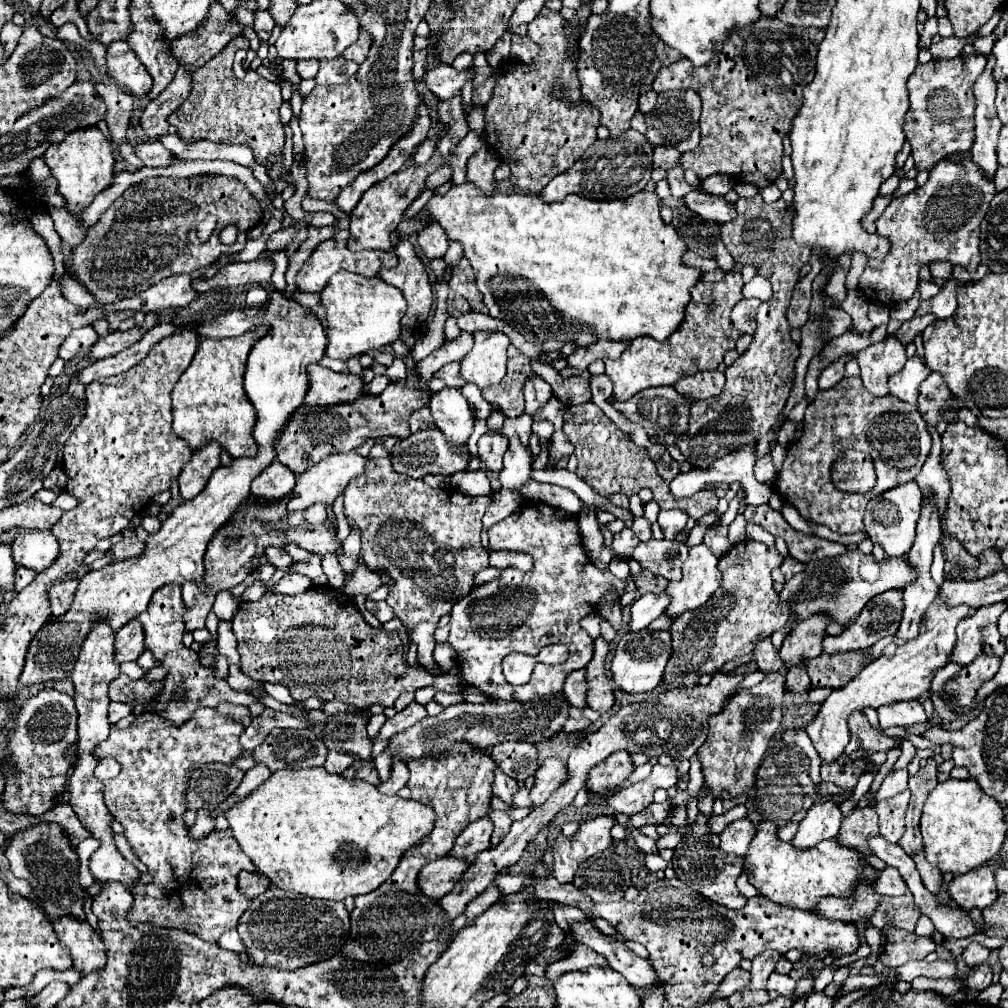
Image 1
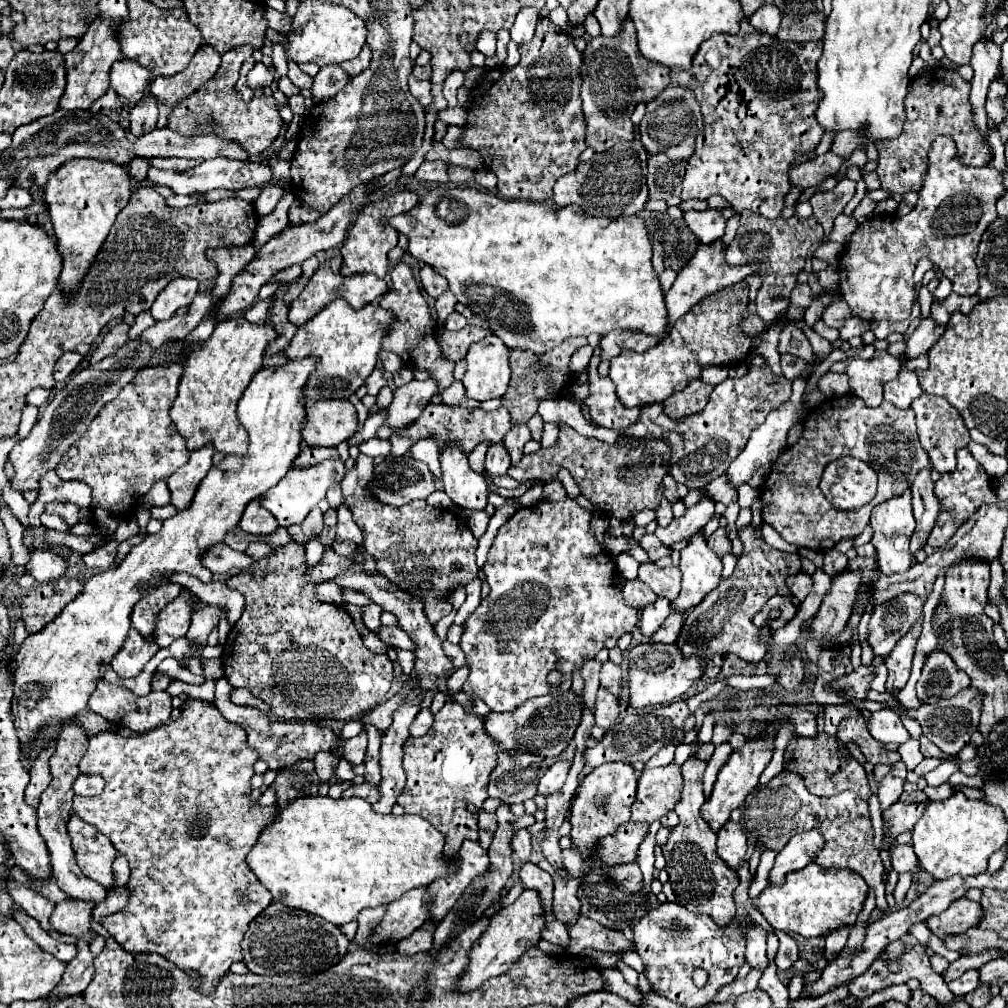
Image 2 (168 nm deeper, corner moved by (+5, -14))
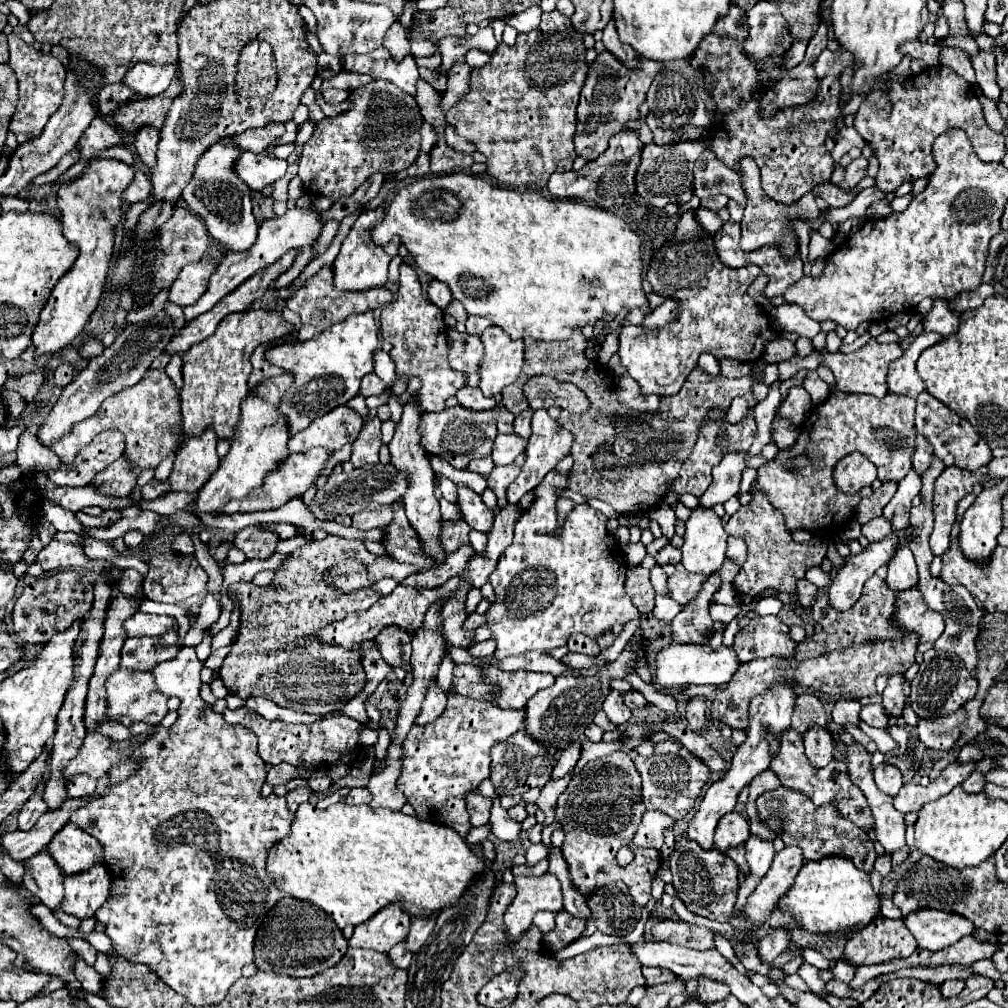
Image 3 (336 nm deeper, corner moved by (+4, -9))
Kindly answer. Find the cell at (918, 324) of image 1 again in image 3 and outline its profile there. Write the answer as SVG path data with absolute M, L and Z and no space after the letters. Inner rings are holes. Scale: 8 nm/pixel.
M936 299L934 307L922 319L922 323L924 323L926 331L936 331L936 333L942 333L944 337L948 337L950 333L956 333L958 319L960 319L960 313L952 313L952 309L948 309L948 301Z

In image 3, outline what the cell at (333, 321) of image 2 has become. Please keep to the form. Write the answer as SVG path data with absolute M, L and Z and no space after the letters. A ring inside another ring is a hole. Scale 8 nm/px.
M374 313L346 317L344 321L322 331L316 339L298 341L296 345L278 345L264 353L264 359L292 375L294 383L280 399L280 413L288 421L290 437L306 429L314 419L330 413L332 409L346 405L360 391L360 381L374 369L372 353L378 347L378 327Z

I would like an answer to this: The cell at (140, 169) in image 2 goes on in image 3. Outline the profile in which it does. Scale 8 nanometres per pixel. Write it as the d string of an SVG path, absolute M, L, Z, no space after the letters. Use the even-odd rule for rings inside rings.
M138 171L136 177L134 177L134 183L124 191L124 203L132 205L132 203L140 203L140 201L146 201L152 191L152 185L150 185L150 179L146 173Z

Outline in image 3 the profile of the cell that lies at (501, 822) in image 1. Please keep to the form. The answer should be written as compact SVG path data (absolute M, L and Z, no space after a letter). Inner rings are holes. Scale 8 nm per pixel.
M472 791L466 797L466 809L470 813L470 825L472 827L480 827L488 823L490 817L490 807L492 807L492 799L484 797L480 791Z

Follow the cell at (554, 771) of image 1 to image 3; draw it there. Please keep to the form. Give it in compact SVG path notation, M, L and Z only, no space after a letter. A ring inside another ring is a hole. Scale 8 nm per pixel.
M580 741L568 745L568 747L562 751L562 755L560 755L560 759L558 759L556 767L554 767L552 779L560 779L560 777L564 777L570 769L574 769L574 765L576 765L578 759L580 759L580 751L582 751L582 743L580 743Z

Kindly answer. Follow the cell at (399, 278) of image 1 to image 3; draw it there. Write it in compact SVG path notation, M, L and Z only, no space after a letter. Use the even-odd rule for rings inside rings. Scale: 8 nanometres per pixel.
M400 265L400 289L394 301L384 307L380 313L380 333L386 341L392 343L390 357L396 363L396 379L400 377L420 377L422 387L418 391L418 409L420 413L438 413L446 405L448 397L454 397L456 389L466 385L464 373L454 371L448 365L448 337L446 325L442 321L442 311L432 305L420 289L416 271L410 265Z

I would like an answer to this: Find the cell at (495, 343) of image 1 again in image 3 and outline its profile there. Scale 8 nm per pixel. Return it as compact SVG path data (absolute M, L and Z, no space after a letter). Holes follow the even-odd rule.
M492 325L482 333L482 343L484 343L484 361L482 367L478 371L478 375L482 377L480 381L480 389L486 397L496 397L506 385L514 383L522 371L522 363L524 363L524 341L522 339L510 339L500 327Z

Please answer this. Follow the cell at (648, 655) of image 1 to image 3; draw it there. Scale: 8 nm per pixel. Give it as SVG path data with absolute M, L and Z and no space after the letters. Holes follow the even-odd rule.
M672 643L658 655L658 667L656 667L656 681L660 689L676 691L684 689L688 685L726 685L732 675L736 673L736 667L740 667L740 659L734 651L734 647L720 645L718 649L712 649L710 645L678 645Z

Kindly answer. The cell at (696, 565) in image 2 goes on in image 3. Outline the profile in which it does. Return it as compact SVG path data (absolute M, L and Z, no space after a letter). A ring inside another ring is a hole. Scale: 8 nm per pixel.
M698 505L686 521L682 565L686 571L712 575L724 563L728 533L714 509Z

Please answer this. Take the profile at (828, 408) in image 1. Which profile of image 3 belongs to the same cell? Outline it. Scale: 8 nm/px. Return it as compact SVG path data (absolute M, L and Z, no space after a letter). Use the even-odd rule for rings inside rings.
M832 391L830 397L808 415L796 445L788 451L780 451L774 461L758 469L758 485L770 503L784 513L788 529L802 527L814 535L834 537L854 519L860 499L846 497L832 477L836 461L852 451L864 453L878 467L880 481L900 481L912 469L916 439L914 407L914 399L892 393L876 399L872 395Z

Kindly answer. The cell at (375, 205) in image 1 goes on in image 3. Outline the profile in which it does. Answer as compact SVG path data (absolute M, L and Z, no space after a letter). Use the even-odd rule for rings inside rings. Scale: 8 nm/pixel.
M372 209L364 211L358 221L354 223L350 235L344 239L340 255L336 257L332 269L334 269L334 287L340 291L366 291L374 287L384 287L386 285L386 275L388 275L388 263L392 261L394 255L398 255L400 239L394 237L386 247L374 245L370 231L384 219L384 209Z

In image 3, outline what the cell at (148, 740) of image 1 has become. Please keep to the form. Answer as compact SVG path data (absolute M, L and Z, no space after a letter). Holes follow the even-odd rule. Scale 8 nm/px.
M182 647L180 653L166 663L156 665L156 669L152 671L156 677L156 685L166 693L166 695L182 695L182 705L178 711L178 721L174 723L174 727L170 731L166 731L164 727L158 727L156 733L152 737L148 737L148 741L144 741L142 745L134 745L134 749L128 749L124 753L116 751L116 745L110 737L104 737L100 733L94 735L86 735L80 753L70 761L70 765L64 767L64 773L88 773L92 777L102 777L108 773L110 767L134 759L138 757L142 761L140 769L136 771L136 775L132 775L128 781L114 785L108 789L108 793L104 797L92 799L86 807L78 809L72 813L72 823L76 823L80 829L84 829L86 833L90 833L92 837L96 837L100 841L100 845L104 847L104 863L110 869L112 875L112 889L110 889L110 897L108 901L96 911L96 919L100 923L106 925L106 935L114 941L114 949L120 957L132 961L132 963L144 963L148 965L160 979L164 979L168 983L170 989L174 989L176 993L184 995L192 1005L212 1005L212 1003L220 1003L228 989L234 985L234 981L238 981L242 977L242 967L254 961L254 937L258 927L262 925L262 919L266 917L266 913L284 897L284 893L270 881L268 873L266 873L266 855L268 849L272 849L272 845L276 845L278 841L282 841L284 837L288 837L292 821L294 821L294 813L288 811L286 807L286 799L278 797L278 795L270 795L268 799L264 799L260 795L260 789L266 781L266 767L264 761L258 757L256 753L256 735L240 725L228 725L220 713L206 709L200 711L204 707L204 701L200 699L200 671L202 671L202 663L196 657L194 649L186 649ZM156 827L168 827L168 843L160 841L156 837Z

